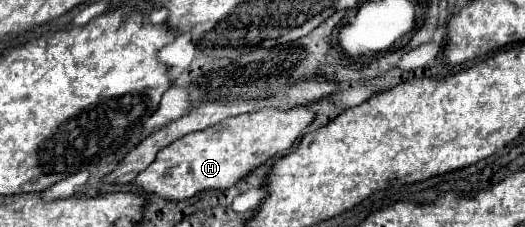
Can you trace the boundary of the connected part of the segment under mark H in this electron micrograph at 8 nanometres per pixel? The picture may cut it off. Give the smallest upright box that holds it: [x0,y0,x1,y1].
[135,107,315,201]

